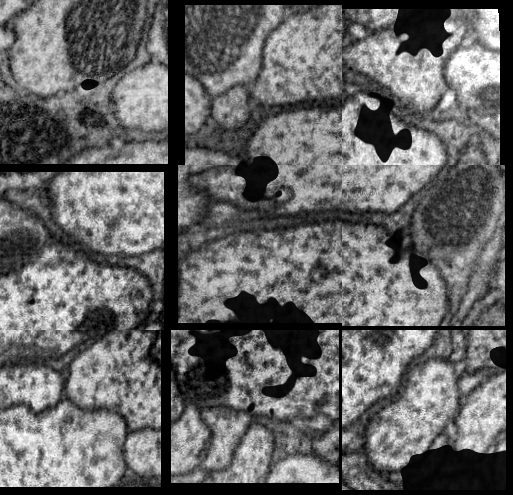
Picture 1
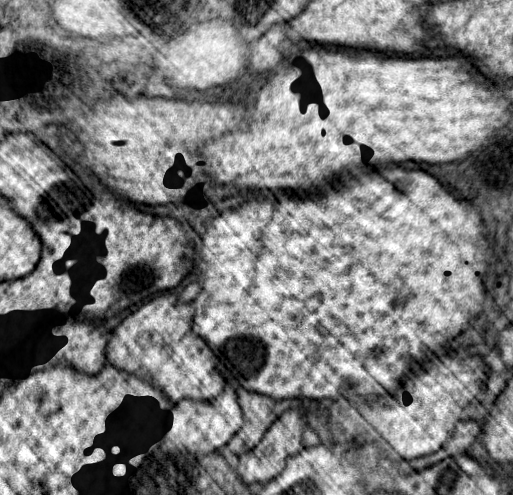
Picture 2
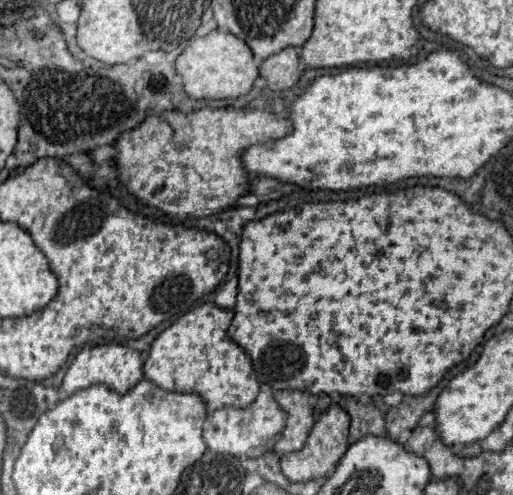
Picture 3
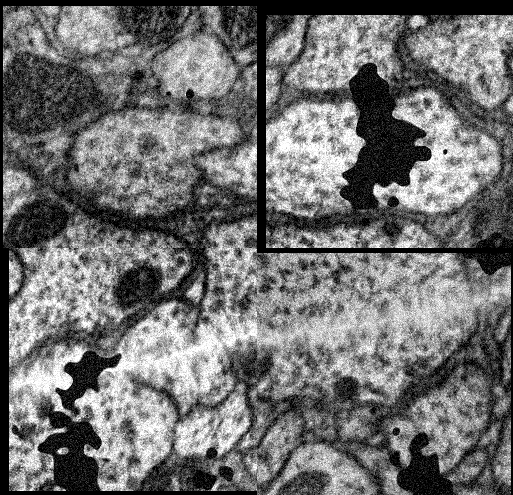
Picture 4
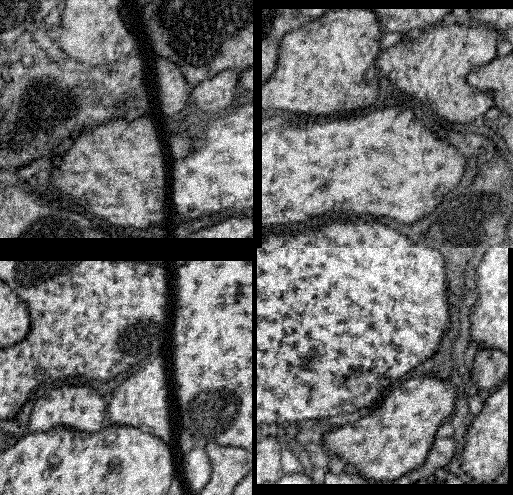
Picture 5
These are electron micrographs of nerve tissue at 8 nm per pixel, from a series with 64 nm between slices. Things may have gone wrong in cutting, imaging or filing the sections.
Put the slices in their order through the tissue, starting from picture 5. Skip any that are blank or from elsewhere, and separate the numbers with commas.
5, 2, 4, 3, 1

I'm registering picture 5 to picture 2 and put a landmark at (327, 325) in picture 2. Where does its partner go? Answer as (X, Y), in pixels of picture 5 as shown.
(306, 346)

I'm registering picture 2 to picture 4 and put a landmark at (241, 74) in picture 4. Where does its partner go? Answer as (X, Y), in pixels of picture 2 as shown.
(257, 49)

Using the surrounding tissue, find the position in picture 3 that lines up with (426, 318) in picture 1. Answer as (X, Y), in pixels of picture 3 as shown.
(507, 286)

